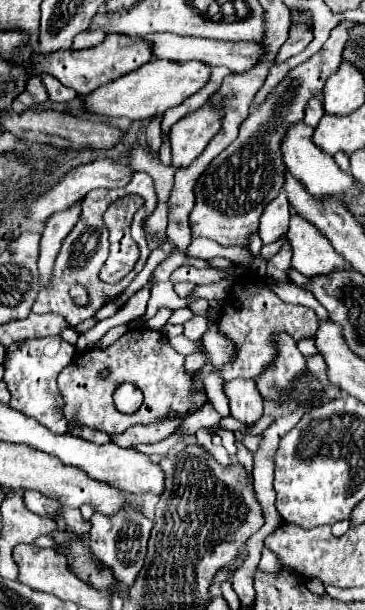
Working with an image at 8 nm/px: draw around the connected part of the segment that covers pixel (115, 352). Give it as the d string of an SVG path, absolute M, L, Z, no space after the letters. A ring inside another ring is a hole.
M149 328L129 330L107 348L77 352L73 362L57 378L65 400L65 418L71 420L73 416L77 416L77 420L89 428L117 434L127 430L131 424L149 424L181 414L193 414L207 400L203 378L217 366L205 364L199 376L189 376L183 368L183 360L185 358L171 348L163 332L155 332ZM101 370L111 370L109 378L101 380ZM123 382L135 384L145 396L143 404L133 414L123 414L113 406L113 390Z

